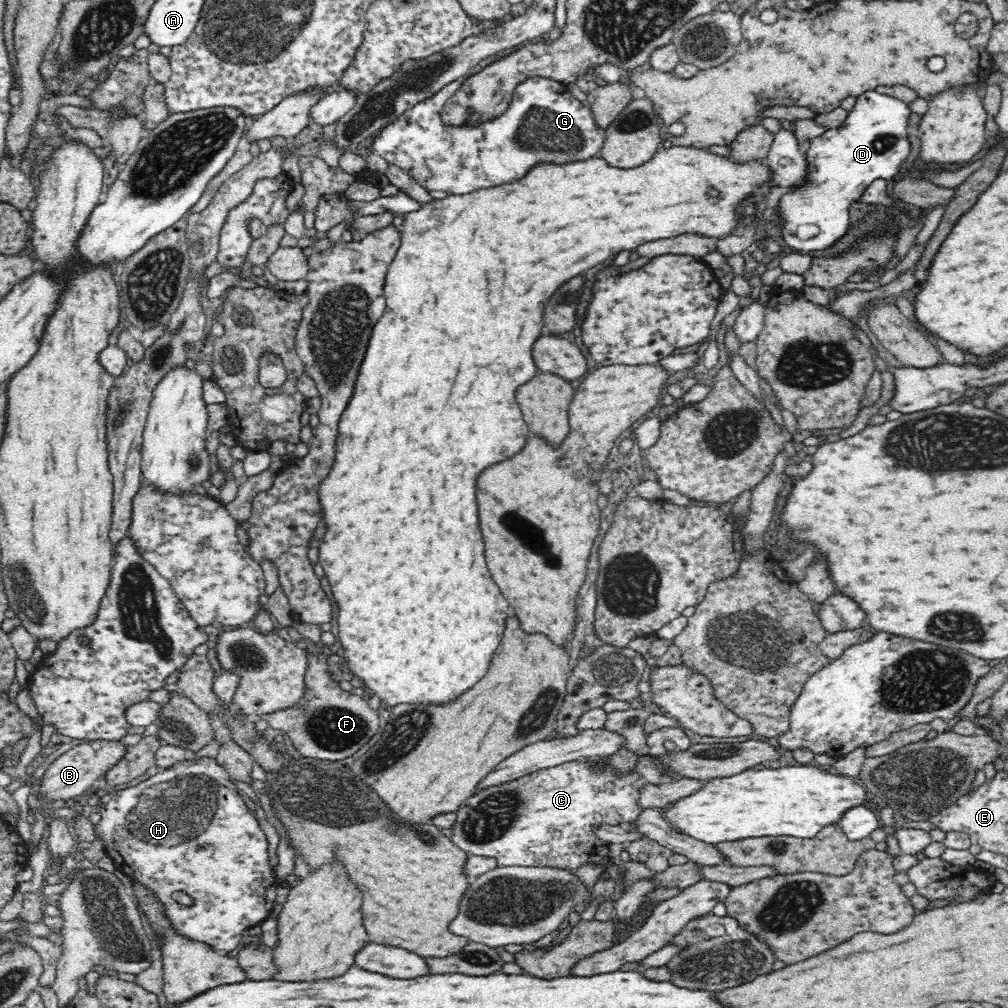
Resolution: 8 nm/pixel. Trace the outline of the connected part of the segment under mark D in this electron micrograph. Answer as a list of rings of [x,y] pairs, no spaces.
[[[870,90],[856,98],[852,110],[848,112],[846,120],[838,128],[828,129],[809,140],[809,148],[804,153],[806,155],[804,183],[790,188],[789,192],[780,198],[780,204],[776,208],[780,234],[786,246],[812,254],[832,247],[838,238],[846,234],[848,225],[850,225],[850,206],[859,205],[862,194],[870,188],[870,184],[876,178],[890,180],[900,170],[900,164],[908,158],[910,154],[906,131],[908,116],[910,116],[908,103],[899,98]]]

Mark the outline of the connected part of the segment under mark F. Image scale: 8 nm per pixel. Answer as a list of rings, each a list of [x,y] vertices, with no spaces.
[[[308,652],[306,657],[306,691],[302,699],[292,707],[246,717],[246,721],[256,724],[260,719],[265,720],[270,729],[285,733],[294,748],[304,757],[328,761],[352,757],[356,750],[360,750],[380,730],[378,712],[370,708],[362,697],[340,689],[339,682],[335,682],[328,672],[324,654]]]

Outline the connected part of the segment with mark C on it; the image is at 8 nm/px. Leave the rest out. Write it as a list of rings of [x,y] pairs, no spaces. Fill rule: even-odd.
[[[581,759],[562,763],[560,766],[543,768],[522,778],[491,786],[477,792],[455,810],[456,820],[450,826],[448,839],[462,849],[464,853],[474,856],[486,856],[496,859],[498,867],[550,867],[575,870],[584,862],[598,864],[608,857],[608,843],[598,839],[592,831],[596,824],[618,825],[638,818],[642,812],[639,806],[638,788],[644,784],[643,777],[636,773],[618,773],[608,769],[588,765]]]

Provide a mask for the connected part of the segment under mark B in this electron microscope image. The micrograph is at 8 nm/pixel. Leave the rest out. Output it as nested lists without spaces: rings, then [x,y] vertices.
[[[90,741],[84,742],[79,746],[73,747],[67,752],[59,755],[42,775],[41,782],[38,784],[38,801],[46,803],[54,801],[66,801],[76,796],[81,796],[90,788],[100,776],[104,776],[107,770],[110,770],[126,752],[127,748],[120,746],[116,741]]]

